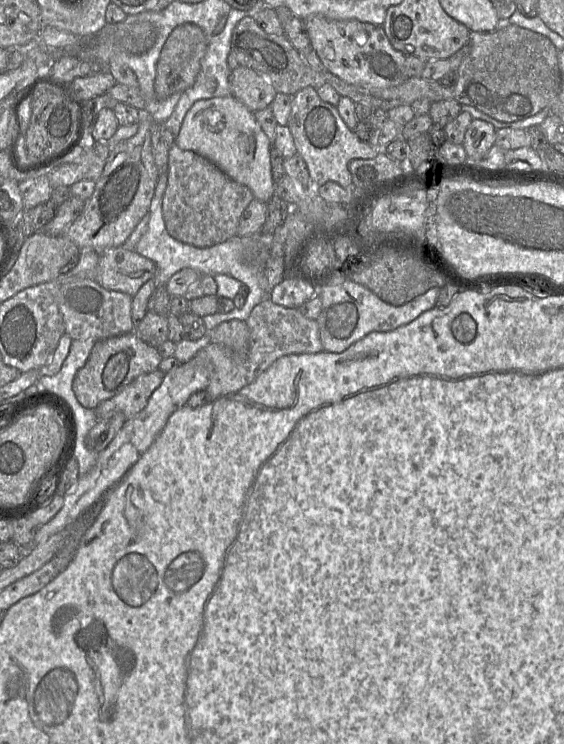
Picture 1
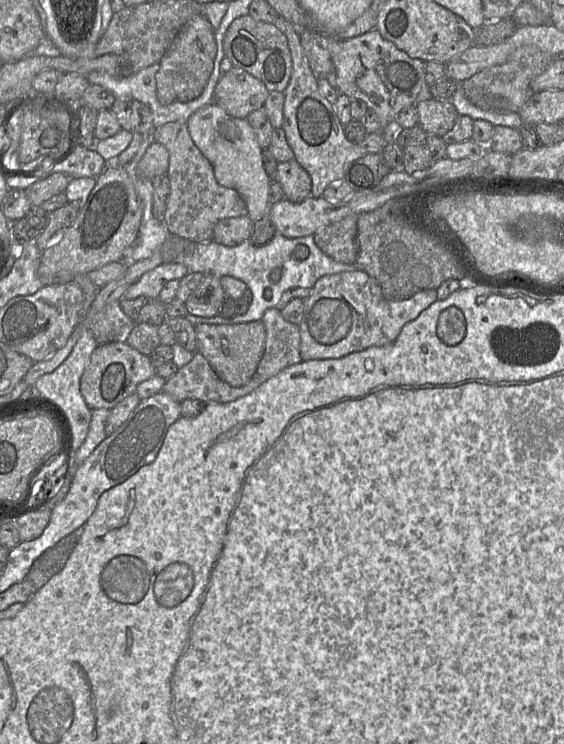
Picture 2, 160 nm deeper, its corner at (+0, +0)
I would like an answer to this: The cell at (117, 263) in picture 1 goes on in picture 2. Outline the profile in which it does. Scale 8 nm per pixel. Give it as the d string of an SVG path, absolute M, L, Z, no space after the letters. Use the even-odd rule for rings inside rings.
M163 263L146 272L124 293L123 298L133 300L138 297L158 299L159 294L167 282L181 280L188 274L188 269L181 263Z

